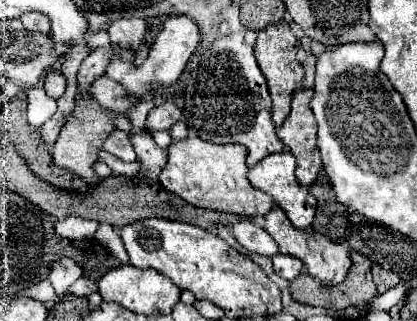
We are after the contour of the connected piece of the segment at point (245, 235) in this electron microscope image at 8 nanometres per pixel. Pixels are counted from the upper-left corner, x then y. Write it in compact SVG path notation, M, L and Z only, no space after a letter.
M237 221L233 225L229 225L233 237L249 251L253 253L259 253L259 255L267 255L267 257L273 257L277 255L277 245L275 241L269 237L269 233L263 229L261 223L253 223L253 221Z

